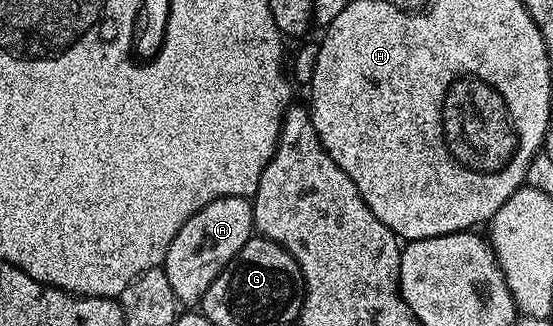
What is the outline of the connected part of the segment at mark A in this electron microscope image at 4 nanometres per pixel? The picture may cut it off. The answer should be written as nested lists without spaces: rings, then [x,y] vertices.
[[[226,196],[209,202],[181,230],[169,246],[161,265],[168,276],[178,303],[183,306],[195,306],[202,301],[205,290],[227,268],[227,264],[249,242],[255,232],[255,219],[251,209],[251,200],[246,196]]]

